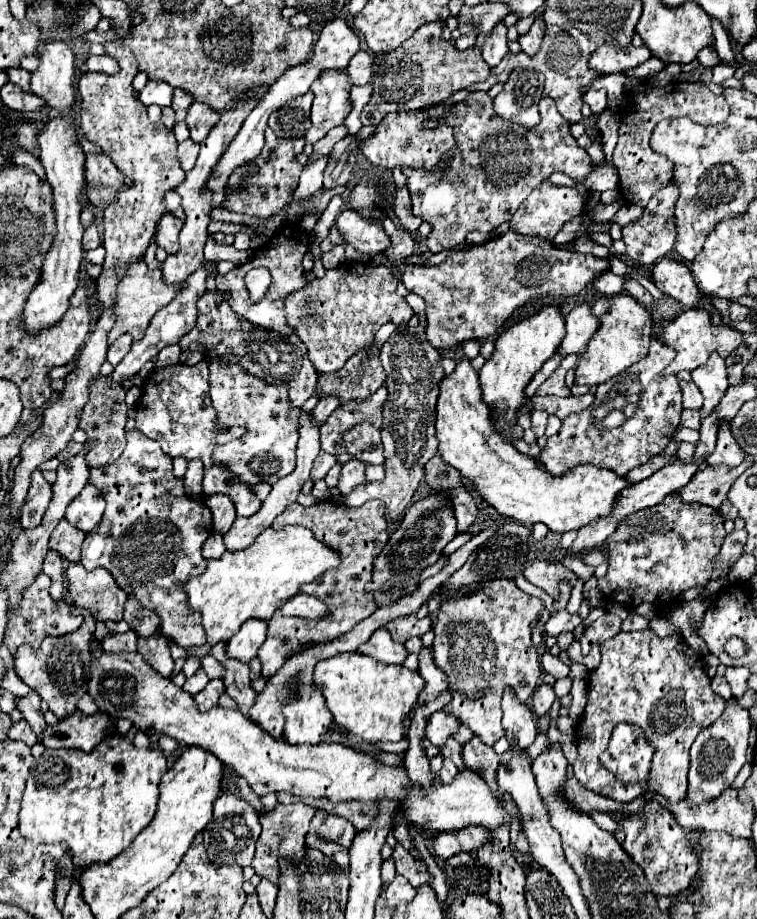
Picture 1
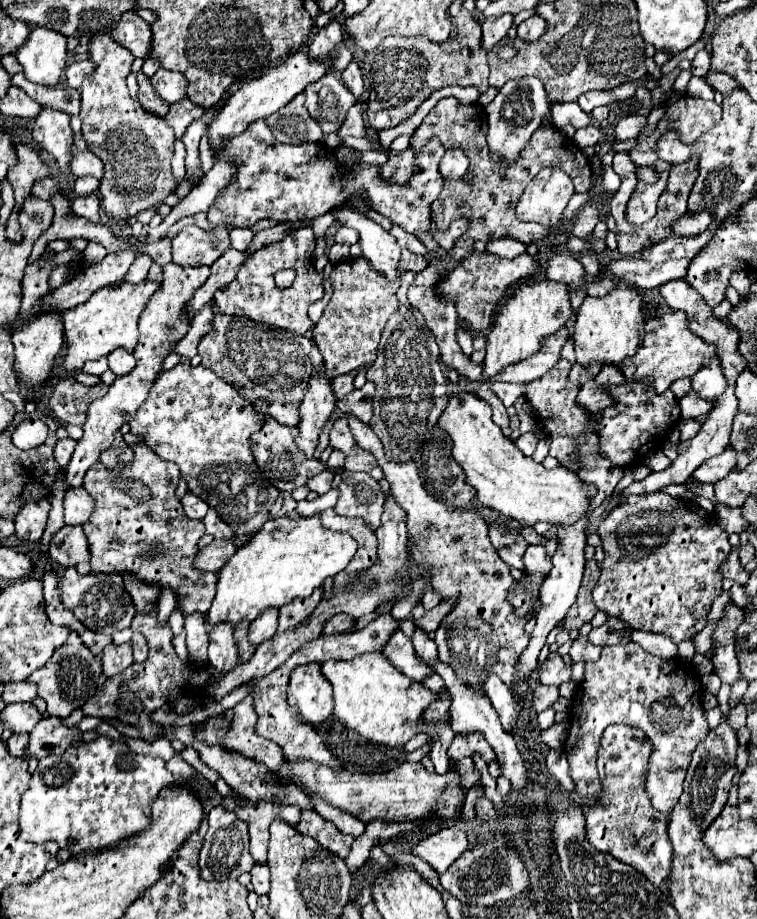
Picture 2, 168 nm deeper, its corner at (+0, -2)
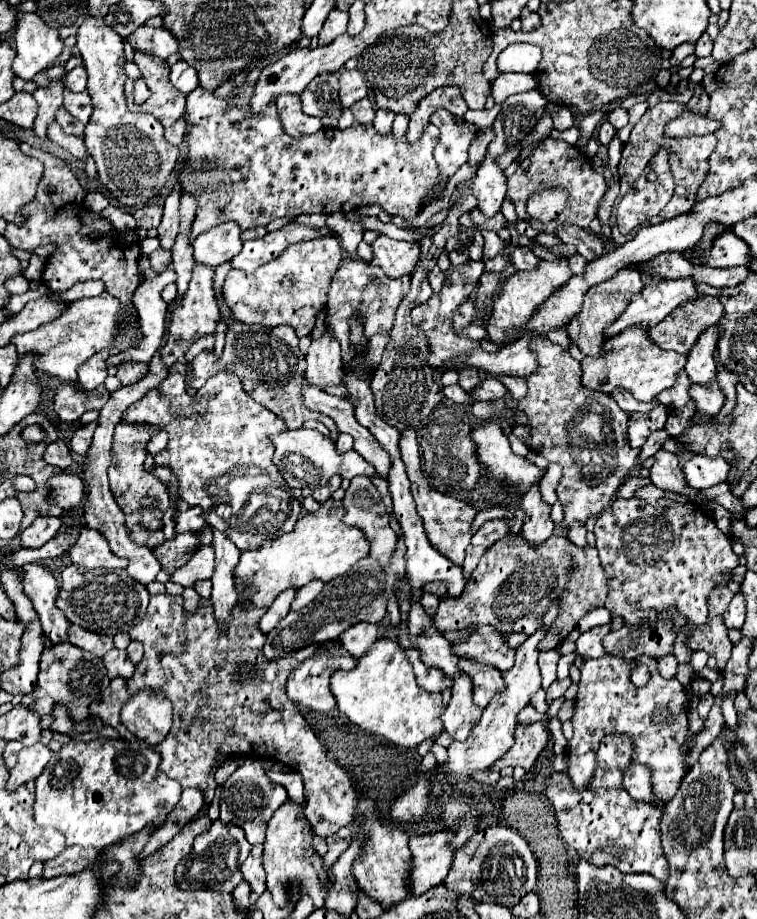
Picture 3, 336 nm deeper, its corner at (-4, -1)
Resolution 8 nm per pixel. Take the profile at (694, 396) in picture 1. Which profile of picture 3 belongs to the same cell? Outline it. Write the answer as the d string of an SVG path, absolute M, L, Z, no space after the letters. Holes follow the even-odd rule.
M716 379L712 383L708 383L708 387L692 385L690 397L696 403L696 411L702 413L702 415L708 415L708 417L714 417L724 403L724 393L720 391Z

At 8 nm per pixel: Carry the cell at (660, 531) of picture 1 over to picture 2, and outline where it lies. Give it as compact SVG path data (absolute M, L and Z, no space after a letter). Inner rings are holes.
M656 492L652 496L630 496L624 504L614 506L596 532L604 548L602 576L594 588L594 604L598 610L620 618L634 630L664 634L674 644L690 640L706 626L712 602L722 594L720 566L732 550L728 534L718 526L714 516L692 504L678 504L676 510L672 510L672 496Z

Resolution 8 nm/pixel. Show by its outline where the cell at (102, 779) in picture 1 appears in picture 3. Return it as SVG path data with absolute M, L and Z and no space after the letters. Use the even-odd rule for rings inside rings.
M98 737L94 741L68 741L48 767L44 767L42 775L36 777L36 803L34 803L34 819L38 825L50 823L66 837L66 845L80 845L80 847L96 847L104 849L120 839L140 831L146 823L162 821L164 807L172 807L178 803L182 787L168 779L160 767L160 753L138 745L128 743L124 739L108 739Z

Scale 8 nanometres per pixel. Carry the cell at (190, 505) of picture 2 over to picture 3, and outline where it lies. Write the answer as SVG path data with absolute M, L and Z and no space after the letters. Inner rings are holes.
M190 507L188 511L180 513L176 517L176 531L200 531L204 527L204 511L200 511L200 507Z

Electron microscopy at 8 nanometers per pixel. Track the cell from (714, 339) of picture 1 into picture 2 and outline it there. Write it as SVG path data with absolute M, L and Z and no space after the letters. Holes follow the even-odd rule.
M668 312L660 318L650 318L646 322L646 332L636 356L624 360L624 364L618 364L616 368L624 374L624 378L632 382L650 380L652 390L656 390L656 394L662 394L670 388L674 380L696 374L706 358L716 356L714 350L716 350L714 344L706 344L704 340L700 340L700 336L690 332L684 312Z

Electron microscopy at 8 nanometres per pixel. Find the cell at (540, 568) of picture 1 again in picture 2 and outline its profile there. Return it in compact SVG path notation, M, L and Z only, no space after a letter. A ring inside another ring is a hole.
M530 544L524 552L524 566L526 566L526 572L548 574L552 568L552 560L546 554L546 548L542 544Z

